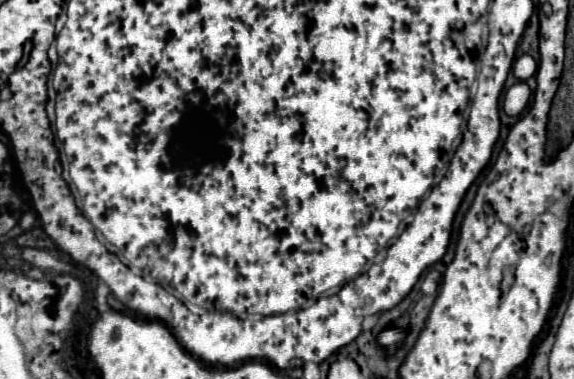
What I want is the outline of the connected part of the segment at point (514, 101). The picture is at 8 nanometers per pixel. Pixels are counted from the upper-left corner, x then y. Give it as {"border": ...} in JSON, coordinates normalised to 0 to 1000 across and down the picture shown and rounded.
{"border":[[[902,214],[902,219],[895,219],[885,240],[878,248],[878,293],[885,298],[885,303],[906,303],[909,298],[909,288],[920,277],[920,261],[923,261],[923,235],[920,235],[920,224],[913,219],[913,214]]]}

